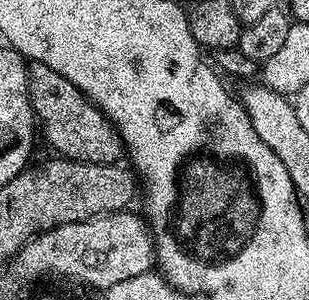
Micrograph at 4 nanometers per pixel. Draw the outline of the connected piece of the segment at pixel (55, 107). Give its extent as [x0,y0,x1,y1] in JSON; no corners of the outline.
[29,61,124,163]

